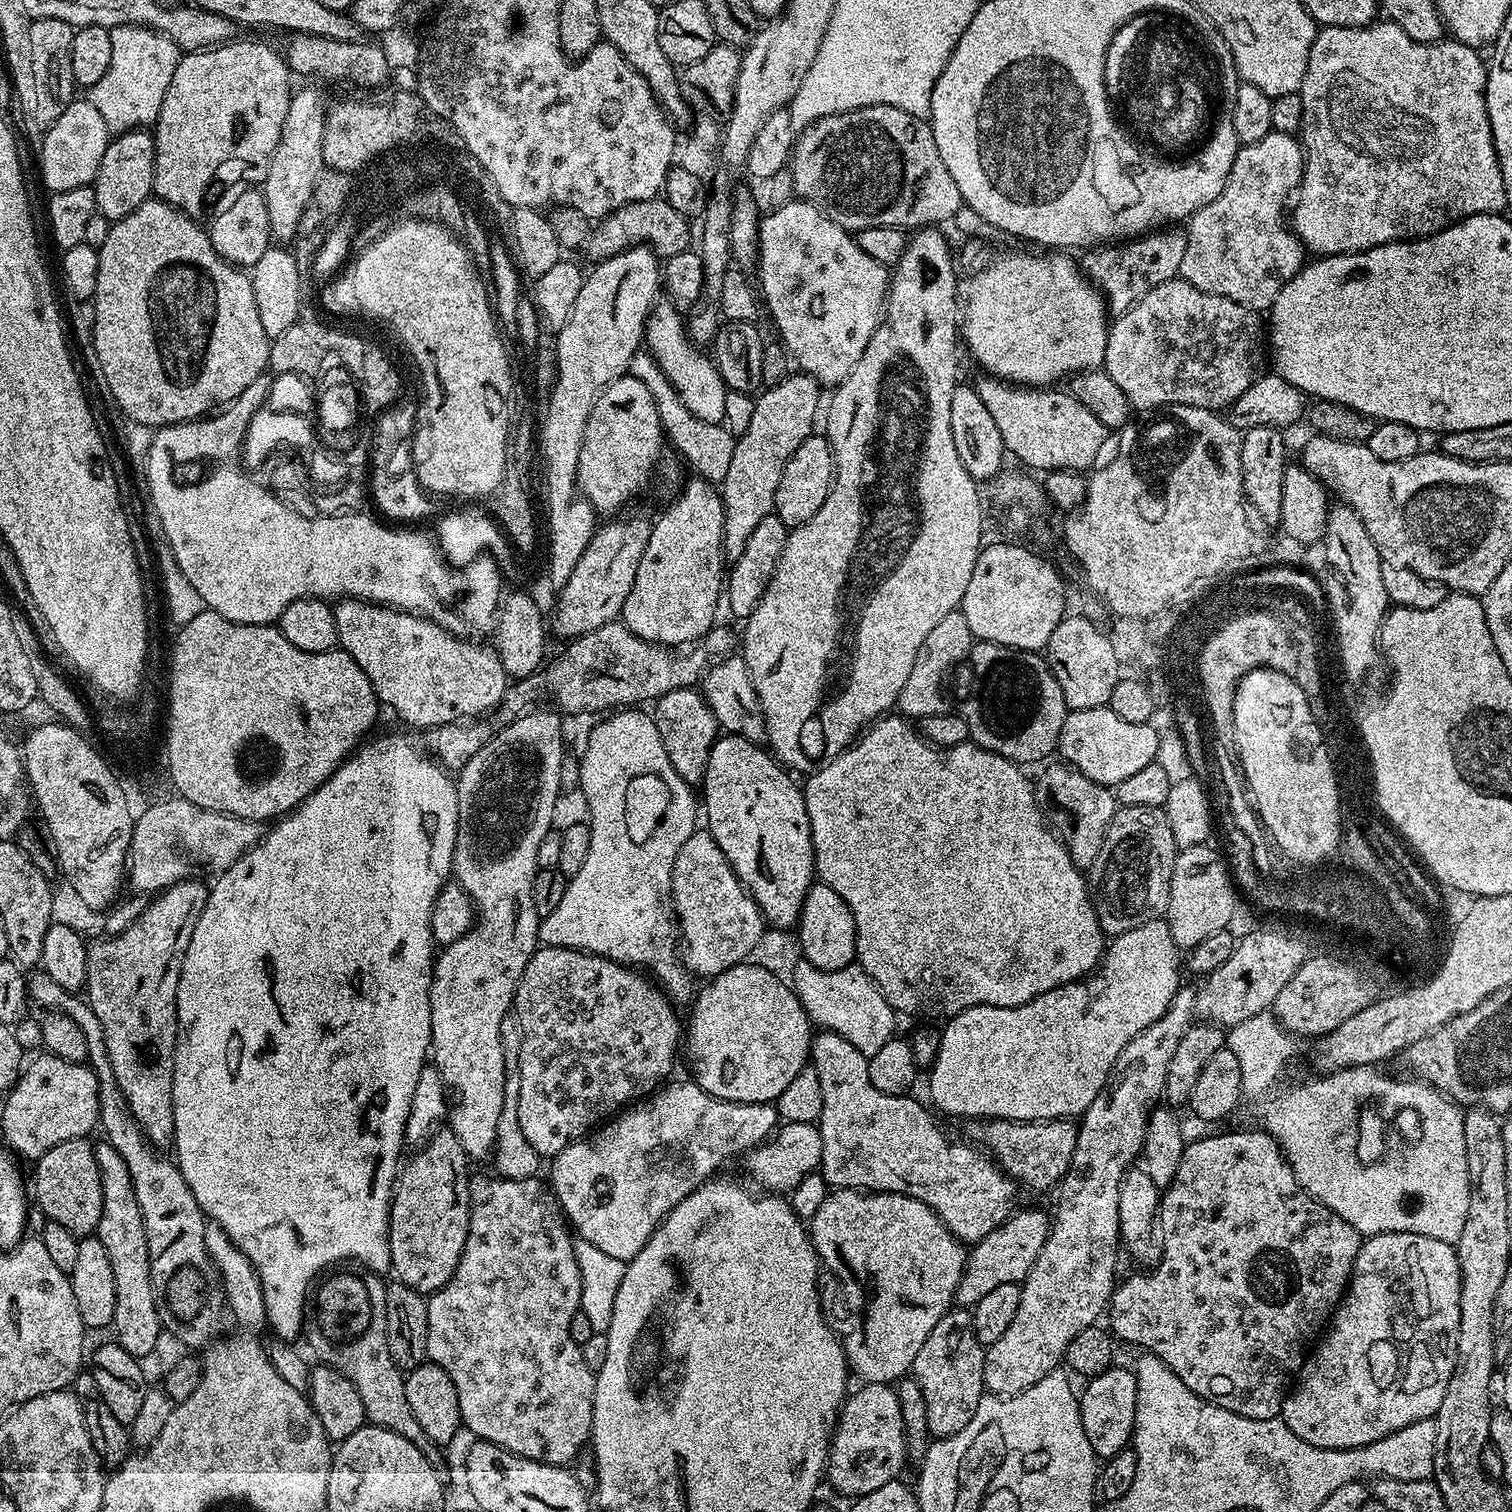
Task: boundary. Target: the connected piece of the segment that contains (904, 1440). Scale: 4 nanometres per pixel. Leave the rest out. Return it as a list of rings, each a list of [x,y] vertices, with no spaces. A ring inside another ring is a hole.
[[[869,1383],[860,1387],[864,1388],[858,1389],[857,1392],[855,1389],[845,1399],[828,1449],[827,1483],[832,1483],[842,1495],[848,1496],[847,1498],[865,1496],[878,1490],[878,1486],[886,1486],[886,1482],[895,1480],[901,1475],[900,1471],[904,1468],[904,1460],[909,1459],[908,1435],[902,1422],[902,1406],[896,1397],[895,1387],[892,1384]]]

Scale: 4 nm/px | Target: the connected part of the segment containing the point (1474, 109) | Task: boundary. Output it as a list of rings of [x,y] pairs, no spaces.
[[[1373,22],[1367,28],[1330,28],[1321,27],[1314,38],[1314,46],[1310,46],[1310,62],[1306,66],[1306,75],[1302,78],[1300,87],[1300,97],[1302,98],[1302,147],[1304,149],[1304,176],[1300,179],[1300,186],[1294,196],[1294,203],[1290,208],[1290,227],[1295,232],[1300,243],[1304,245],[1309,253],[1317,257],[1322,256],[1339,256],[1349,252],[1365,252],[1368,248],[1382,246],[1383,244],[1392,244],[1396,240],[1418,240],[1422,236],[1432,236],[1435,232],[1441,232],[1444,228],[1449,228],[1451,224],[1456,224],[1460,220],[1466,219],[1474,214],[1490,214],[1491,212],[1503,213],[1509,207],[1506,202],[1506,190],[1504,189],[1504,179],[1500,163],[1496,157],[1496,147],[1494,138],[1490,130],[1490,118],[1486,110],[1486,82],[1488,81],[1488,70],[1486,67],[1485,57],[1480,57],[1481,53],[1477,49],[1460,44],[1457,40],[1451,38],[1441,39],[1439,42],[1425,42],[1422,40],[1411,40],[1396,24],[1387,22]]]

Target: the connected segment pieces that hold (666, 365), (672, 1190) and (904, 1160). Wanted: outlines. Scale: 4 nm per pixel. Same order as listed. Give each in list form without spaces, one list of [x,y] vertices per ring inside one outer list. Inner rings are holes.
[[[671,302],[657,303],[644,328],[644,344],[690,413],[704,422],[723,424],[728,397],[724,380],[716,369],[715,359],[709,353],[707,356],[703,347],[689,340],[686,320],[681,309]]]
[[[673,1079],[651,1096],[625,1107],[591,1134],[563,1148],[551,1161],[550,1187],[560,1201],[567,1223],[579,1239],[590,1242],[590,1246],[598,1246],[598,1250],[610,1254],[610,1258],[633,1260],[673,1206],[709,1179],[715,1173],[712,1171],[722,1167],[732,1154],[765,1143],[777,1127],[778,1117],[772,1104],[735,1104],[719,1100],[706,1094],[695,1079],[687,1079]]]
[[[817,1031],[812,1042],[810,1064],[818,1070],[818,1082],[822,1082],[822,1114],[818,1121],[822,1134],[819,1171],[825,1184],[833,1189],[900,1192],[918,1198],[940,1215],[940,1221],[957,1240],[968,1246],[978,1243],[990,1234],[990,1230],[1006,1223],[1017,1207],[1016,1181],[987,1151],[971,1148],[960,1140],[947,1140],[939,1122],[915,1100],[915,1095],[882,1094],[882,1090],[870,1082],[868,1057],[861,1054],[858,1046],[850,1046],[846,1038],[833,1032]]]

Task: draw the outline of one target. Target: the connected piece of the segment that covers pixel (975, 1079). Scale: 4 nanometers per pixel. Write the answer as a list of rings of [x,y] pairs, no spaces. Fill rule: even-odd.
[[[1163,919],[1151,920],[1142,926],[1134,926],[1134,930],[1126,930],[1126,934],[1111,937],[1098,971],[1089,975],[1083,982],[1061,984],[1059,988],[1050,990],[1017,1008],[974,1006],[962,1010],[957,1016],[951,1017],[945,1023],[948,1025],[945,1026],[944,1032],[939,1033],[940,1048],[931,1062],[930,1071],[932,1073],[928,1076],[928,1092],[932,1095],[933,1102],[942,1111],[949,1112],[952,1116],[980,1116],[979,1118],[990,1120],[1063,1120],[1083,1116],[1090,1102],[1098,1098],[1105,1082],[1108,1081],[1108,1075],[1112,1073],[1112,1067],[1118,1054],[1122,1054],[1124,1047],[1142,1030],[1146,1030],[1146,1026],[1158,1022],[1158,1018],[1166,1014],[1174,994],[1182,986],[1180,968],[1182,972],[1182,956],[1170,934],[1167,923]]]

